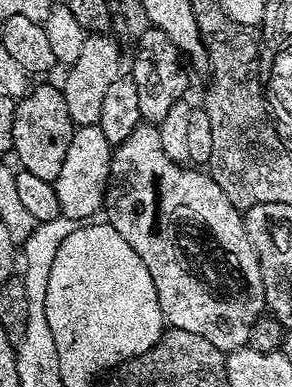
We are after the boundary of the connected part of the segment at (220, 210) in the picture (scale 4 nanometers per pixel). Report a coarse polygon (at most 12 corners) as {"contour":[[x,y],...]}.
{"contour":[[115,144],[103,210],[171,326],[225,353],[265,314],[241,212],[170,161]]}

